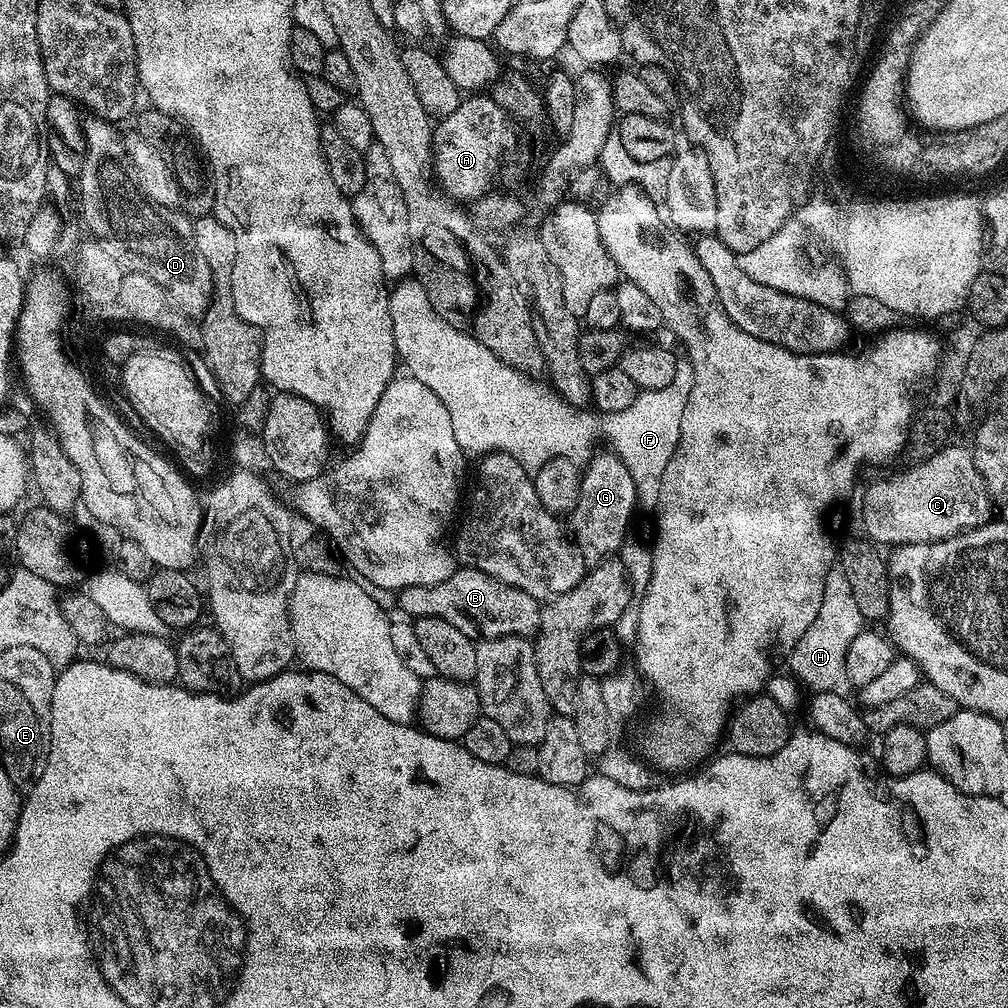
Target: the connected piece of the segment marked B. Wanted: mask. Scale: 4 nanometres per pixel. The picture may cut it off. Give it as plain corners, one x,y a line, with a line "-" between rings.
471,566
457,567
455,574
446,578
446,582
442,582
436,588
426,586
401,588
398,596
405,617
449,620
458,630
469,634
475,633
476,624
480,624
479,635
484,638
494,636
528,638
540,627
541,601

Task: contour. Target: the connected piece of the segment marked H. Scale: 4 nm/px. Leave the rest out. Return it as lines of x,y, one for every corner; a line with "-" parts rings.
834,566
826,574
826,586
822,594
822,606
818,606
818,618
806,626
806,634
798,638
787,657
792,672
813,693
825,692
848,696
853,691
850,678
846,674
846,654
850,642
865,627
866,621
858,602
854,602
854,590
850,590
850,581
839,566

